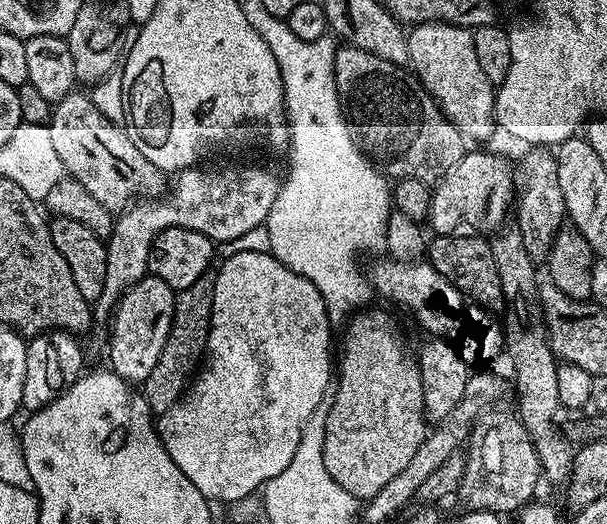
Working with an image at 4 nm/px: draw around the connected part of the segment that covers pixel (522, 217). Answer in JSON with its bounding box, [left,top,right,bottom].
[515,148,566,264]

